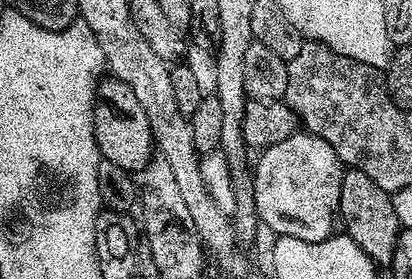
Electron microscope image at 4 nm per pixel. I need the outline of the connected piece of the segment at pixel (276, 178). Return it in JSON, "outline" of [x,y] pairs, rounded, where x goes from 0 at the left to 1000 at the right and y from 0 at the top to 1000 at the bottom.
{"outline":[[[721,466],[687,509],[638,534],[629,559],[621,620],[614,613],[607,631],[629,799],[670,846],[733,853],[743,867],[782,867],[808,842],[837,606],[801,509]]]}

